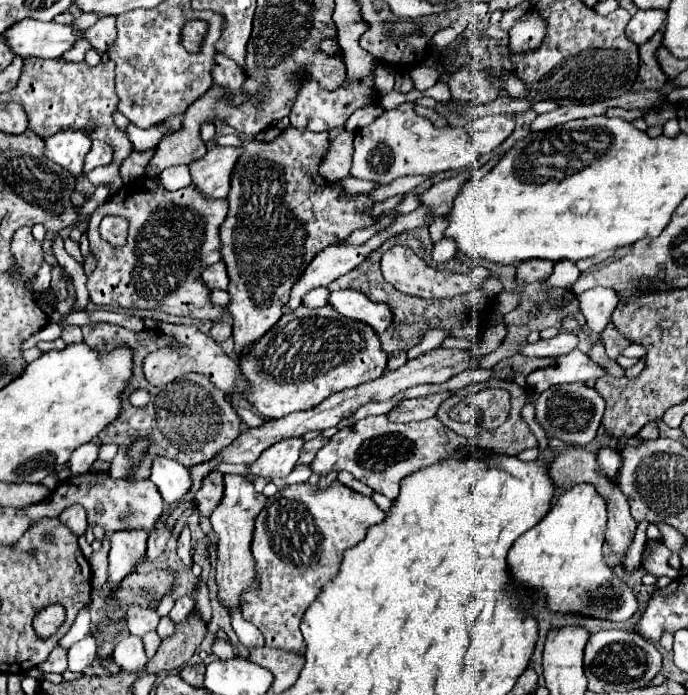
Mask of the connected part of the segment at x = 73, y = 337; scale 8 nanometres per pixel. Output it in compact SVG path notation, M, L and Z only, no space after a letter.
M60 322L60 328L62 328L62 340L64 340L66 344L68 344L68 342L80 342L80 340L82 340L82 332L80 332L78 326Z

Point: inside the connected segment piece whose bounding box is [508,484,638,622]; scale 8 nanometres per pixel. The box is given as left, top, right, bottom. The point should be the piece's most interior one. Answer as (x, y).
(561, 557)

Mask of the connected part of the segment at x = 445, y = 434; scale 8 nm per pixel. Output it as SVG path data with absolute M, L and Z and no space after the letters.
M366 416L356 422L354 432L338 430L330 438L330 442L318 450L310 468L322 476L330 470L336 472L348 470L350 474L354 474L356 480L394 500L398 496L400 480L408 476L412 470L448 458L448 454L458 444L472 444L472 442L474 442L472 438L462 438L450 428L446 428L438 418L428 418L410 424L396 424L388 422L386 416Z

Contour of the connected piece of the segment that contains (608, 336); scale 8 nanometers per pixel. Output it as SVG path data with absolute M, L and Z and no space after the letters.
M608 324L608 326L604 328L602 336L604 336L604 344L606 344L606 354L608 354L612 360L616 360L616 358L622 354L622 350L626 350L626 348L632 344L632 342L628 342L612 324Z

